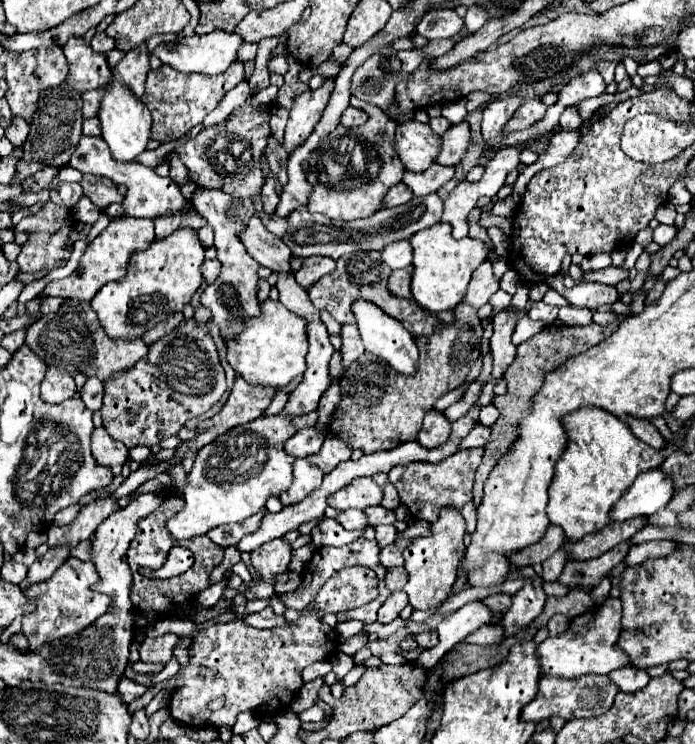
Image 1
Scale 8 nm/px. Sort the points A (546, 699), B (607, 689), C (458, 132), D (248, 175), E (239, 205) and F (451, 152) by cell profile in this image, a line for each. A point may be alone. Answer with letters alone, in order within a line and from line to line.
A B
C F
D
E

